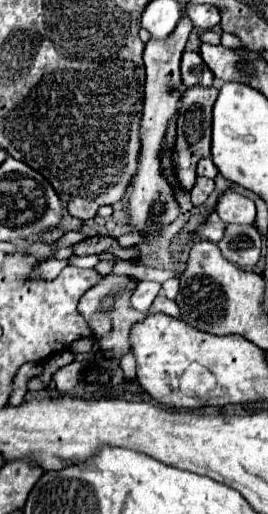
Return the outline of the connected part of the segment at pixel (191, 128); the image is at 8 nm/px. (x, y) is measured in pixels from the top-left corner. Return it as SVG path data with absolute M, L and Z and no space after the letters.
M189 87L183 93L179 111L177 111L177 141L175 141L175 153L173 153L173 167L175 177L179 181L179 187L183 191L191 191L195 183L195 167L197 161L203 157L209 157L211 153L211 109L219 95L219 87Z

